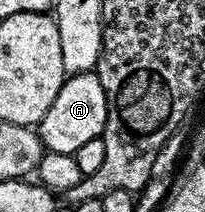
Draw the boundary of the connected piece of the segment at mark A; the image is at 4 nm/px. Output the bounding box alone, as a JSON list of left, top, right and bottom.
[39,72,107,153]

